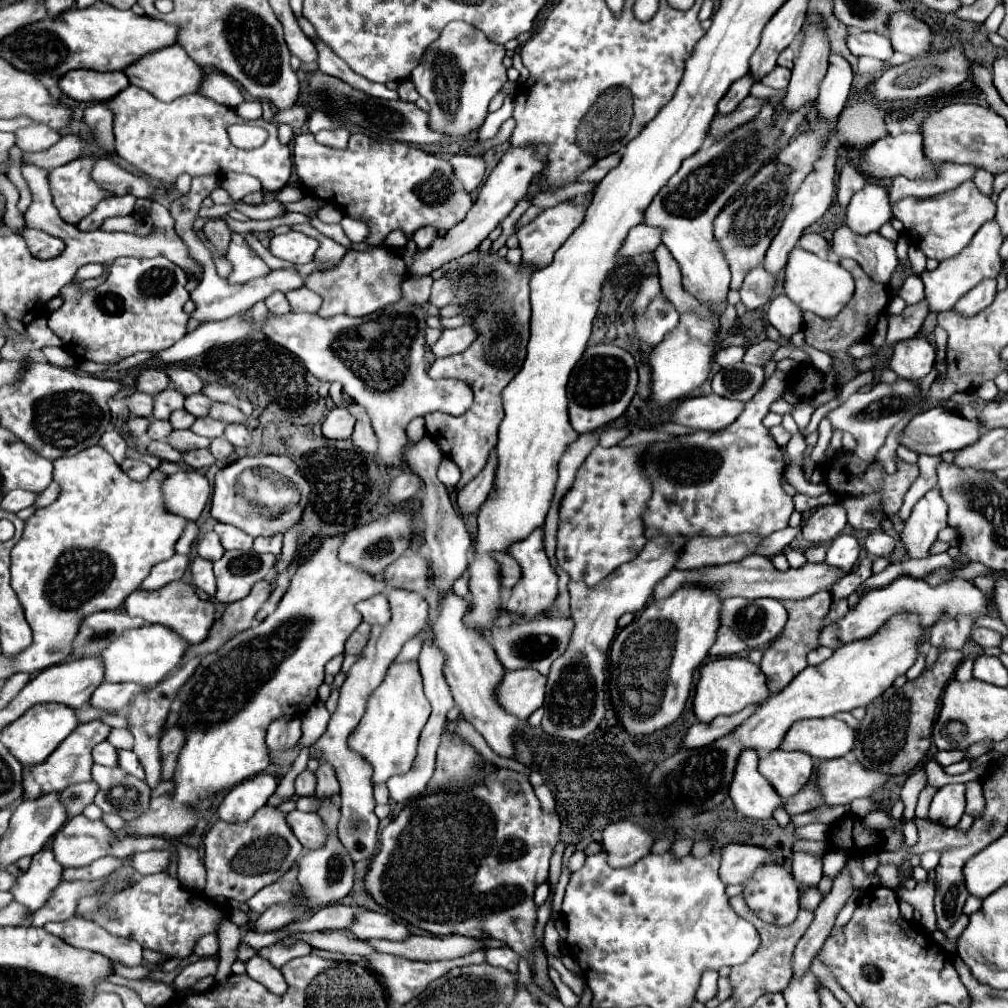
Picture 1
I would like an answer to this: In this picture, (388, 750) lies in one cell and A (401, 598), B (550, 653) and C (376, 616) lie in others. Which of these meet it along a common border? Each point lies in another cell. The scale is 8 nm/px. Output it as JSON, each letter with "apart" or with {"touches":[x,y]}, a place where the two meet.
{"A":{"touches":[357,725]},"B":"apart","C":"apart"}

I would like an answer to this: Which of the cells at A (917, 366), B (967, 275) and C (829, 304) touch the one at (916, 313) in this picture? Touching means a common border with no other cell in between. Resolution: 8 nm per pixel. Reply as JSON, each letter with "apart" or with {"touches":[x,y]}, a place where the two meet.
{"A":{"touches":[908,338]},"B":{"touches":[927,304]},"C":"apart"}

